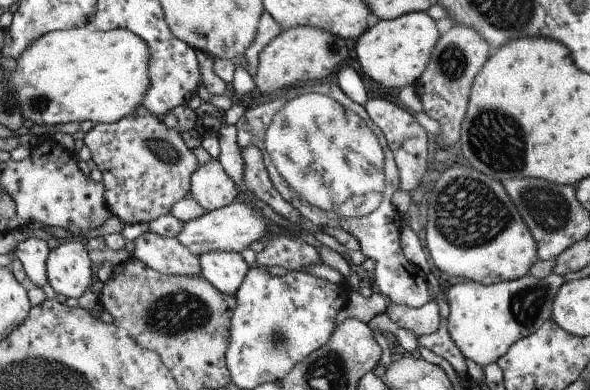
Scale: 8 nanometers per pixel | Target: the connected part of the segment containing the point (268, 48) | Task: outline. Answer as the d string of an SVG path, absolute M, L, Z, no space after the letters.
M310 26L286 29L260 51L258 71L256 77L253 77L256 89L264 97L268 97L298 83L324 81L332 75L332 71L336 73L346 63L350 47L347 40L323 29Z

